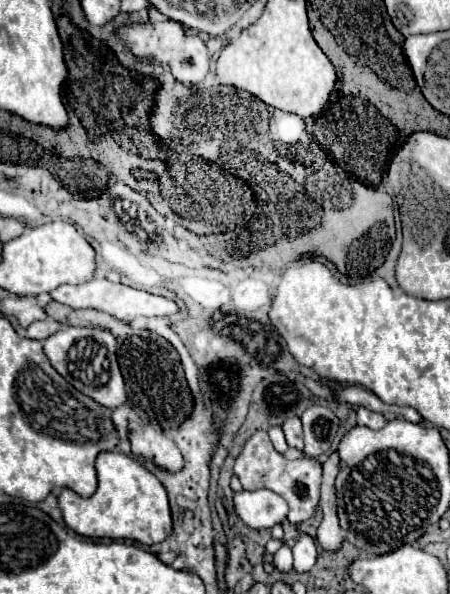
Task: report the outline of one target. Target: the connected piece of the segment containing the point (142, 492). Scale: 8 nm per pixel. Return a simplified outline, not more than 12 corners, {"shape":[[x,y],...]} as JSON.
{"shape":[[99,453],[93,497],[61,491],[65,525],[91,539],[161,543],[161,481],[123,453]]}

